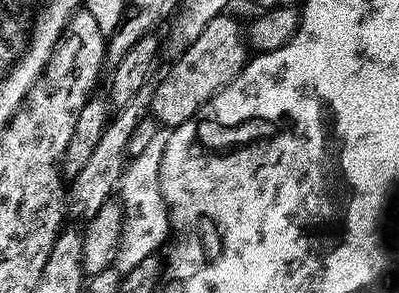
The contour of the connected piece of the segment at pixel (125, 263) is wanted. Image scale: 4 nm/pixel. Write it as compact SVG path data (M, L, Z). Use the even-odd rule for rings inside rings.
M159 129L155 140L144 149L144 153L127 162L126 171L122 175L120 202L126 214L126 221L116 266L123 273L136 269L136 265L140 265L144 257L159 254L163 250L162 242L171 238L170 211L166 208L165 197L162 195L162 158L169 136L169 130Z

